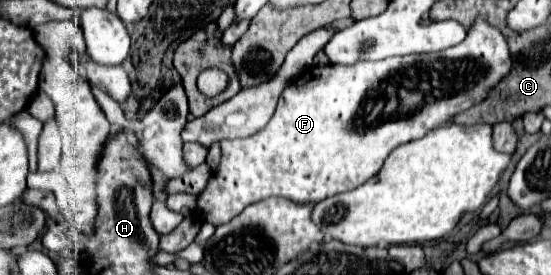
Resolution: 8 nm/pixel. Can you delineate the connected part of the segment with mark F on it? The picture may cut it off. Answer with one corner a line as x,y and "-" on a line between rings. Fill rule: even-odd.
478,19
478,21
470,27
466,39
464,39
460,45
454,45
454,47
450,47
450,49
446,49
446,51
440,51
440,53
422,53
422,55
388,57
388,59
382,59
382,61
358,61
358,63
354,63
354,65
350,65
350,67
346,67
346,65
324,65
324,67
312,65
310,69
302,71
302,73
282,91
280,101
278,101
278,107
276,107
272,119
268,121
268,125
266,125
264,129
260,129
258,133
254,133
254,135
250,135
250,137
246,137
246,139
226,139
226,141
220,141
220,149
222,149
220,165
218,165
216,173
208,179
208,183
206,183
206,187
202,189
202,193
198,195
196,209
198,209
198,213
200,213
200,217
202,217
204,221
208,221
208,223
212,223
212,225
218,227
218,225
224,225
224,223
232,221
238,213
242,213
244,207
248,207
248,205
252,205
252,203
256,203
256,201
262,201
262,199
266,199
266,197
286,197
286,199
290,199
290,201
294,201
294,203
318,203
318,201
322,201
322,199
326,199
326,197
332,197
332,195
338,195
338,193
344,193
344,191
352,191
352,189
360,187
362,183
366,183
370,177
374,177
374,175
380,171
384,159
388,157
388,153
390,153
392,149
396,149
398,145
408,143
408,141
412,141
412,139
424,137
428,131
432,131
432,129
436,129
436,127
440,127
440,125
450,123
450,119
452,119
456,113
466,111
470,105
480,103
480,101
486,97
486,93
490,93
490,89
492,89
502,77
508,75
510,65
512,65
512,61
510,61
510,53
508,53
508,43
506,43
506,39
502,37
502,33
500,33
496,27
492,27
492,25
486,23
484,19

